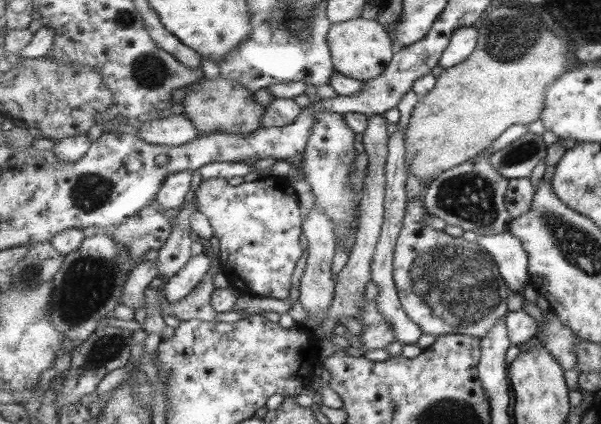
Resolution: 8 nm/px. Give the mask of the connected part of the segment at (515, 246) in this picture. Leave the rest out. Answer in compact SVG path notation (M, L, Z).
M507 229L499 234L477 237L480 245L488 250L496 259L503 280L509 284L510 290L516 294L530 284L529 255L523 241Z

